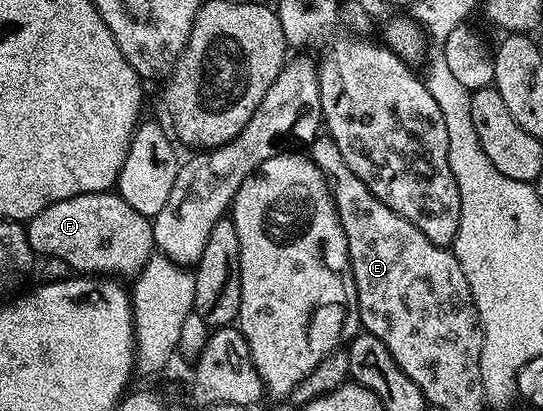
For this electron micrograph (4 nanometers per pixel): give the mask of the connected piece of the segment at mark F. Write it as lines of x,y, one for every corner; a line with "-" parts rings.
112,190
96,191
86,195
76,195
63,201
55,201
43,209
34,219
28,220
29,244
38,256
50,255
59,257
59,261
67,261
70,272
88,273
93,277
136,277
147,265
147,261
155,253
153,242
153,225
150,216
136,211
128,203
126,196

